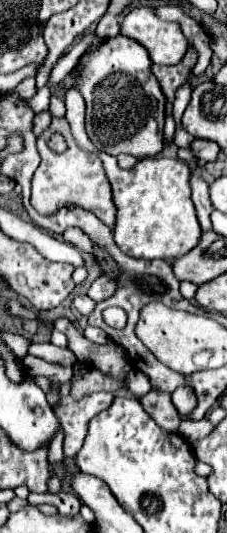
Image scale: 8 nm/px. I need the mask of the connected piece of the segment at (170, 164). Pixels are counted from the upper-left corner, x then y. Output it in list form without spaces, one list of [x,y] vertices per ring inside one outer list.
[[[71,89],[65,95],[65,107],[67,107],[67,123],[71,125],[73,139],[83,151],[91,151],[99,155],[107,179],[113,187],[113,199],[117,205],[117,223],[115,223],[115,243],[117,247],[129,255],[129,257],[143,257],[143,259],[179,259],[185,253],[189,253],[201,237],[199,221],[195,217],[195,207],[191,201],[191,189],[189,189],[189,177],[191,169],[181,159],[165,159],[165,157],[151,157],[151,159],[139,159],[137,165],[129,171],[121,169],[117,165],[117,159],[113,155],[101,153],[93,145],[85,133],[83,117],[85,117],[85,101],[81,93]]]

